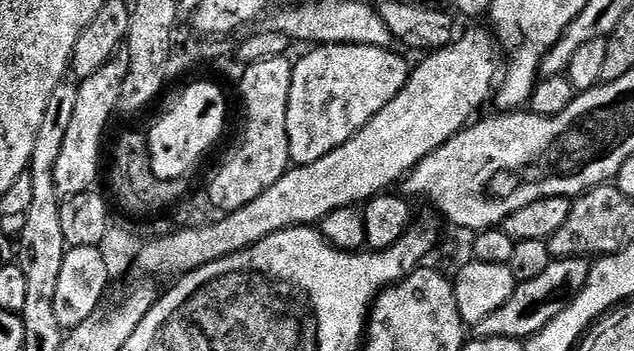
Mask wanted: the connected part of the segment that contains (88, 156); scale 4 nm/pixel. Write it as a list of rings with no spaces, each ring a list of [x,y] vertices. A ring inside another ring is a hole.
[[[113,58],[110,62],[106,62],[106,66],[102,66],[102,70],[97,70],[96,73],[90,74],[90,78],[79,81],[78,103],[62,151],[58,154],[58,166],[54,166],[54,186],[61,198],[82,194],[97,187],[96,179],[99,176],[101,179],[102,176],[100,147],[104,144],[104,131],[107,130],[112,115],[117,115],[118,98],[122,90],[122,82],[126,82],[127,69],[127,59]]]

